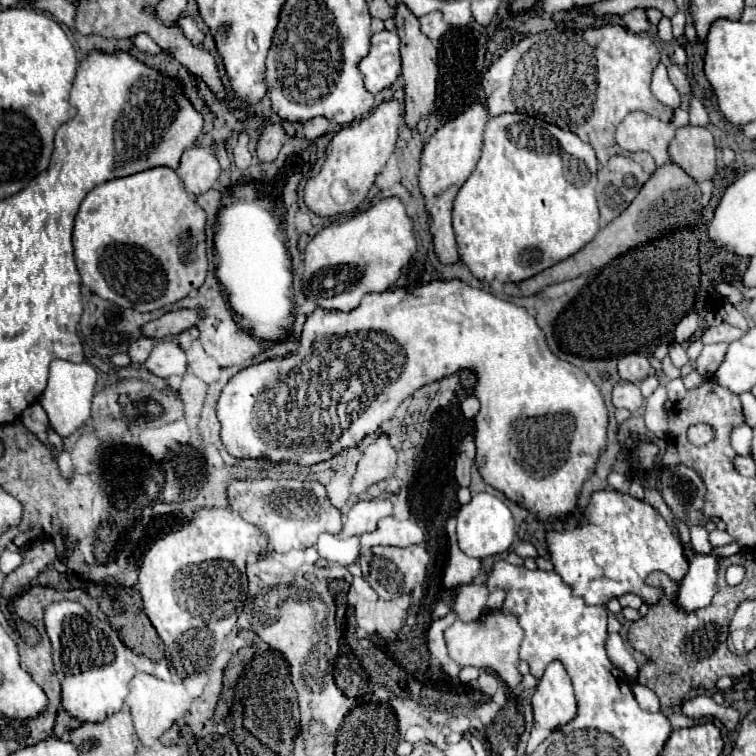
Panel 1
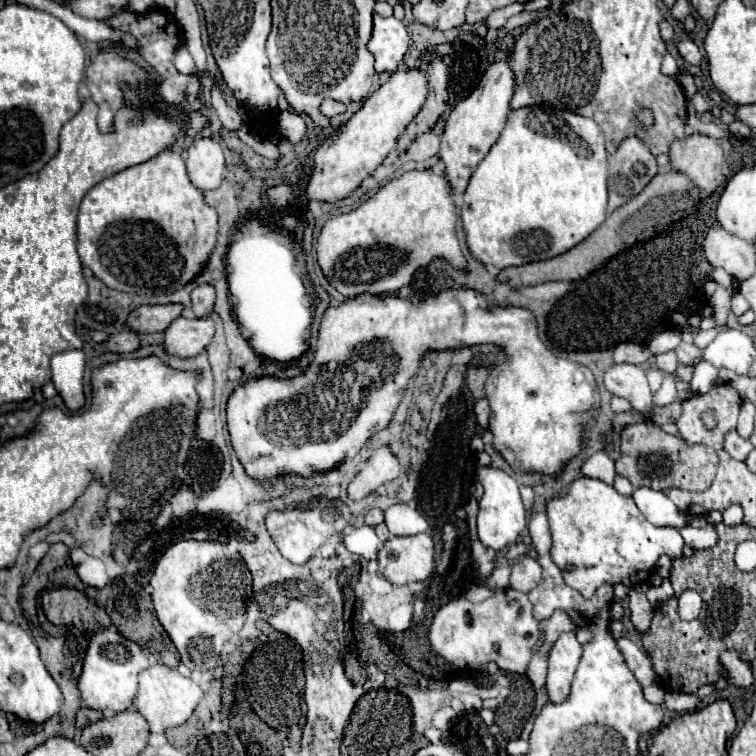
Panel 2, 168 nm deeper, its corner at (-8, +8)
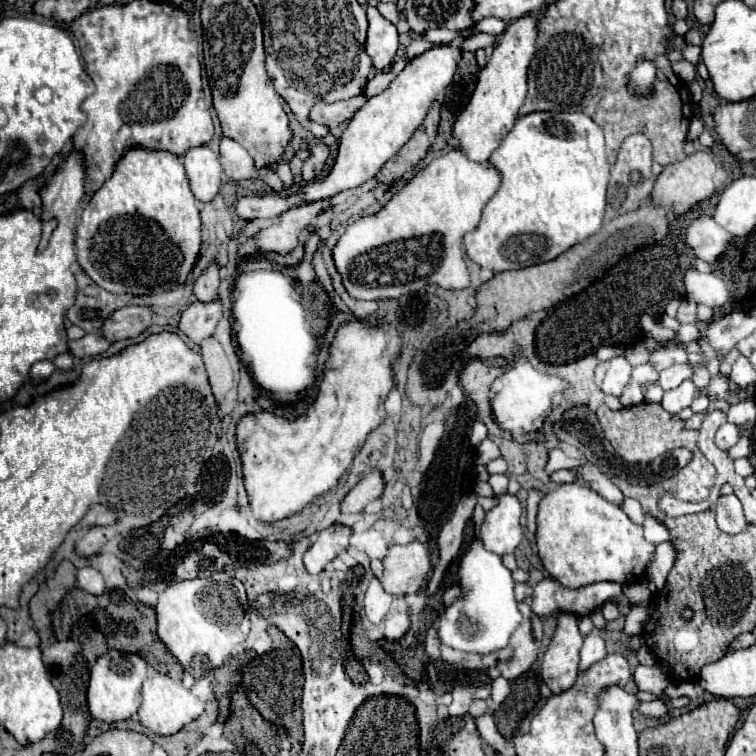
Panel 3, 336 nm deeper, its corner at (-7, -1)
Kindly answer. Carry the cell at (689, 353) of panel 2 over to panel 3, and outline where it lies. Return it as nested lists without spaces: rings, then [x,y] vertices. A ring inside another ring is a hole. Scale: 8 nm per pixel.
[[[659,349],[651,353],[651,365],[659,371],[675,363],[685,363],[685,361],[687,361],[687,353],[683,349]]]

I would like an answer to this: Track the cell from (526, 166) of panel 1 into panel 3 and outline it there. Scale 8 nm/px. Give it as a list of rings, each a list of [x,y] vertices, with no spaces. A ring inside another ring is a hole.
[[[531,113],[519,117],[515,127],[491,153],[489,165],[501,173],[501,187],[485,205],[477,229],[465,235],[467,257],[477,265],[499,273],[547,263],[601,229],[609,161],[601,127],[585,113]]]

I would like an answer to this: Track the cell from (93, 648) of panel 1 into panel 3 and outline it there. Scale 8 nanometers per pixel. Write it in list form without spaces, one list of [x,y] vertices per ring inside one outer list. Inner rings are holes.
[[[109,649],[107,655],[99,657],[91,669],[89,689],[87,689],[87,707],[93,719],[99,721],[123,721],[137,713],[141,705],[141,685],[147,677],[147,661],[135,653],[121,653]]]

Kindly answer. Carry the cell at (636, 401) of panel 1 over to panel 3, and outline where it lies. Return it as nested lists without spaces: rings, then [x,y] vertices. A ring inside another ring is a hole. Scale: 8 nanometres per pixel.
[[[615,357],[615,359],[603,361],[597,365],[595,381],[603,393],[613,395],[613,397],[621,397],[625,387],[629,385],[631,371],[633,371],[633,365],[625,357]]]

